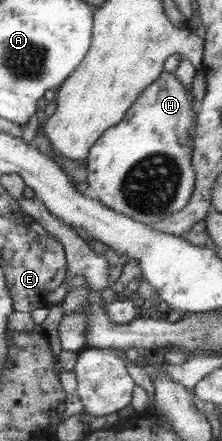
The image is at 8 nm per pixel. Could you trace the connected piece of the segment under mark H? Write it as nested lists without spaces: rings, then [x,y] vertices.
[[[162,72],[161,76],[157,77],[157,80],[149,84],[144,91],[137,97],[129,110],[125,112],[125,118],[120,123],[110,127],[106,132],[97,140],[97,143],[89,149],[89,156],[86,158],[86,178],[85,182],[88,183],[89,193],[96,199],[101,201],[104,205],[113,209],[114,212],[122,213],[124,216],[132,217],[136,221],[141,221],[144,224],[157,223],[158,221],[166,218],[181,210],[186,206],[189,199],[192,198],[193,186],[195,183],[195,172],[191,164],[193,131],[196,128],[197,104],[193,105],[192,94],[190,89],[186,89],[186,86],[177,80],[173,74],[168,72]]]

